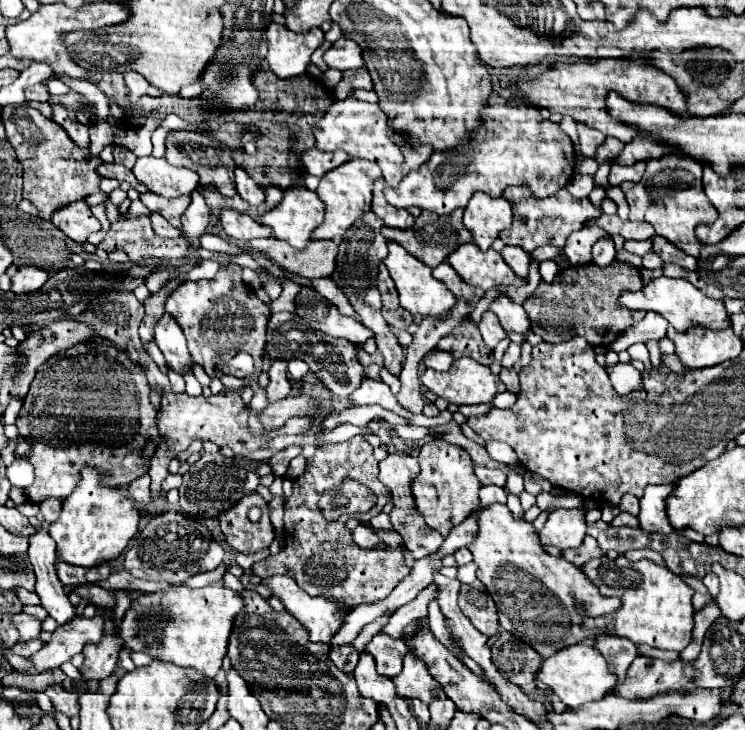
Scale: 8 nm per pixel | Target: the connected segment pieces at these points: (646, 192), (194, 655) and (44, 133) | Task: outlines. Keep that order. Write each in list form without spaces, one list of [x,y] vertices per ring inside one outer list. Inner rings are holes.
[[[664,154],[662,158],[646,160],[646,172],[640,182],[624,182],[622,192],[630,206],[630,220],[644,220],[650,222],[658,236],[666,238],[670,244],[678,246],[688,256],[698,256],[700,242],[694,236],[694,226],[698,224],[710,224],[718,218],[718,212],[710,204],[710,200],[704,194],[702,188],[702,164],[698,160],[676,156],[676,154]],[[666,174],[692,174],[692,184],[684,182],[666,182]]]
[[[220,582],[206,588],[198,588],[198,590],[188,586],[174,586],[162,592],[144,594],[138,600],[134,600],[132,606],[126,610],[126,616],[120,624],[120,638],[124,640],[124,646],[130,652],[146,652],[152,658],[166,660],[182,668],[194,668],[196,672],[202,672],[204,676],[214,678],[226,656],[226,644],[232,630],[232,620],[242,608],[244,608],[244,602],[238,596],[238,592],[224,588]]]
[[[24,104],[6,106],[6,120],[2,122],[8,142],[14,146],[16,156],[24,168],[24,198],[40,210],[42,220],[50,220],[56,208],[98,192],[100,176],[96,174],[96,168],[102,164],[102,160],[94,158],[88,148],[74,146],[66,130],[62,130],[62,126],[58,126],[54,120]]]

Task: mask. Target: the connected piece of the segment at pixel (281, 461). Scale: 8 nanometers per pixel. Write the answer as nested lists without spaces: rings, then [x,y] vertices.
[[[288,446],[282,452],[278,452],[276,456],[272,456],[268,462],[274,468],[274,476],[284,476],[290,460],[296,458],[296,456],[300,456],[300,454],[302,454],[302,446]]]

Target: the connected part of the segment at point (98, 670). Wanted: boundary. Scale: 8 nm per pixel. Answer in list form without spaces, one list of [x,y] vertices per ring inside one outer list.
[[[112,610],[104,612],[106,636],[102,638],[102,642],[84,646],[84,664],[80,668],[80,674],[82,674],[82,678],[92,680],[92,682],[108,678],[114,672],[118,652],[120,652],[120,646],[122,646],[122,640],[112,634],[114,626],[112,626],[112,616],[110,614],[112,614]]]

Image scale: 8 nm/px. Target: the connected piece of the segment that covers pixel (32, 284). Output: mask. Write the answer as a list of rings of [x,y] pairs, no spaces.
[[[20,266],[18,272],[12,276],[12,292],[14,294],[28,294],[44,286],[48,272],[36,266]]]

